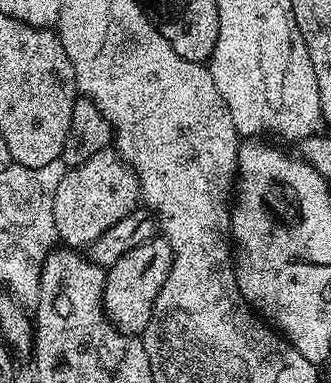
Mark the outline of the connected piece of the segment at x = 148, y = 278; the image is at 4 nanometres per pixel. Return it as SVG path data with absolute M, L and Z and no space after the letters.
M155 238L136 246L120 258L106 272L106 285L102 295L102 308L110 319L110 324L115 330L123 332L125 336L141 337L152 318L152 310L160 288L172 270L174 255L171 246L164 238Z

